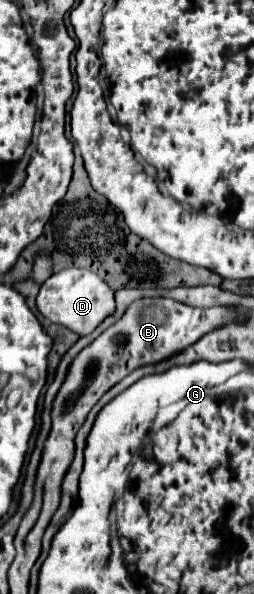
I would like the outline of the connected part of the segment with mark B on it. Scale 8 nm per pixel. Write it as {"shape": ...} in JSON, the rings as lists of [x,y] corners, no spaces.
{"shape":[[[142,298],[128,306],[126,314],[102,332],[88,348],[84,348],[78,358],[72,362],[68,376],[54,398],[52,406],[52,432],[44,446],[44,454],[66,454],[66,450],[74,452],[74,436],[78,428],[84,424],[92,406],[122,378],[126,378],[132,370],[162,362],[182,348],[198,342],[206,332],[214,328],[222,328],[238,320],[236,308],[192,308],[182,302],[170,298]]]}

